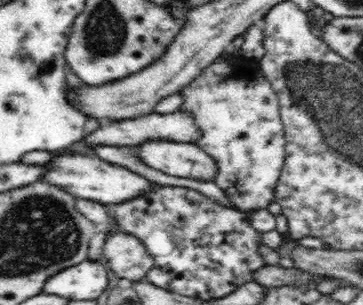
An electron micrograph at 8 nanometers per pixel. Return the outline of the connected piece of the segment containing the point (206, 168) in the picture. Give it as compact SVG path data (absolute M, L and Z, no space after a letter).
M148 141L138 146L140 160L164 174L214 182L218 165L196 143Z

